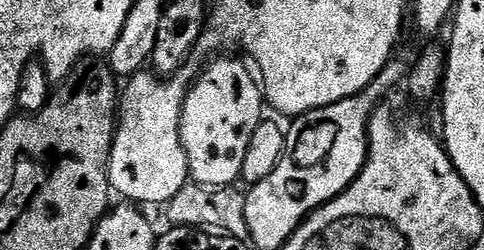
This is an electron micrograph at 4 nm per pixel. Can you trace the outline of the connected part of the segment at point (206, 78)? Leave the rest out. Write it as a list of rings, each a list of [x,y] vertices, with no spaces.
[[[220,58],[191,83],[180,117],[180,139],[191,181],[202,186],[232,186],[241,181],[246,147],[266,111],[261,83],[249,70],[236,58]]]

